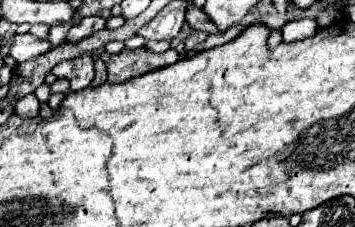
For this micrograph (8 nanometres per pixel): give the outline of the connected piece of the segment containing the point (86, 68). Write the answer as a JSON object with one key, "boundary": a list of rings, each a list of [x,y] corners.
{"boundary":[[[85,52],[73,60],[63,60],[53,68],[53,74],[59,78],[67,78],[71,82],[71,90],[83,90],[89,86],[89,82],[95,76],[93,70],[93,58]]]}

